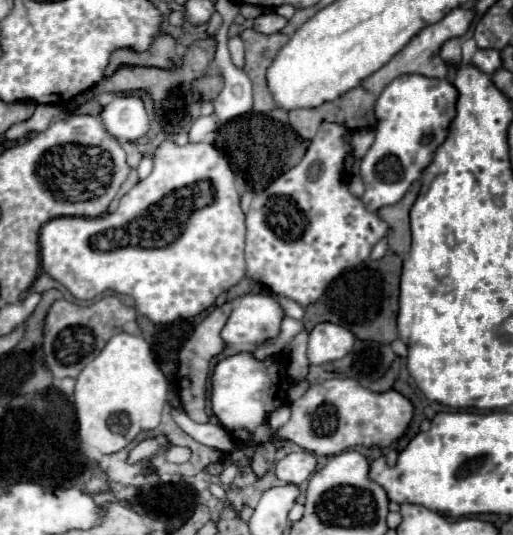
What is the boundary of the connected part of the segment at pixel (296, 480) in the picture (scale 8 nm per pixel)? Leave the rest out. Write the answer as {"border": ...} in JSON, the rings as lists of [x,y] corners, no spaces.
{"border":[[[293,452],[283,456],[277,462],[275,472],[279,480],[299,486],[311,478],[311,474],[315,472],[315,466],[317,466],[317,460],[311,452]]]}

